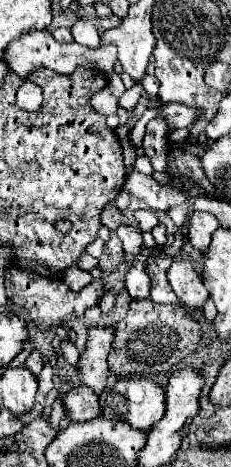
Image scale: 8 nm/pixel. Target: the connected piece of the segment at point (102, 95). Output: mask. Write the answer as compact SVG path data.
M103 87L101 91L93 93L91 105L97 107L103 117L107 117L107 115L111 115L111 113L117 113L117 97L111 93L109 87Z

